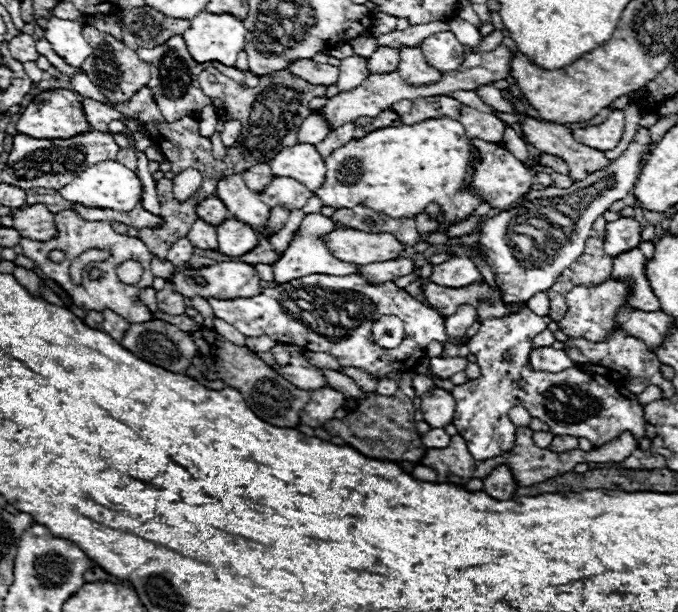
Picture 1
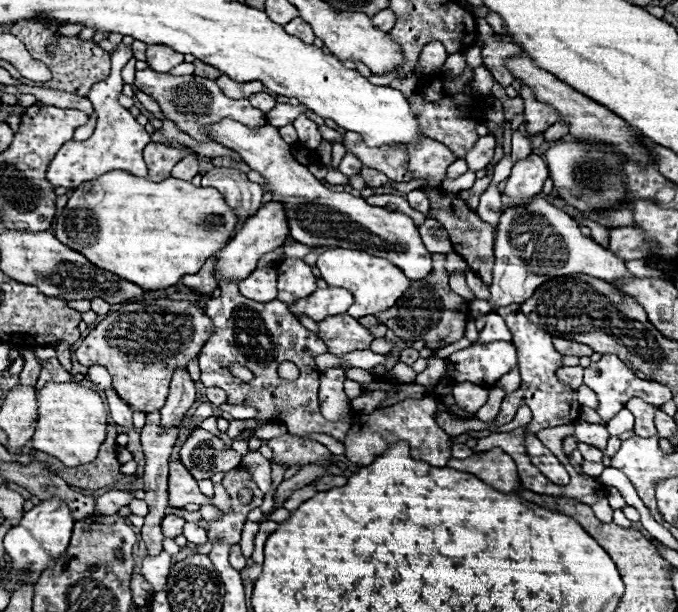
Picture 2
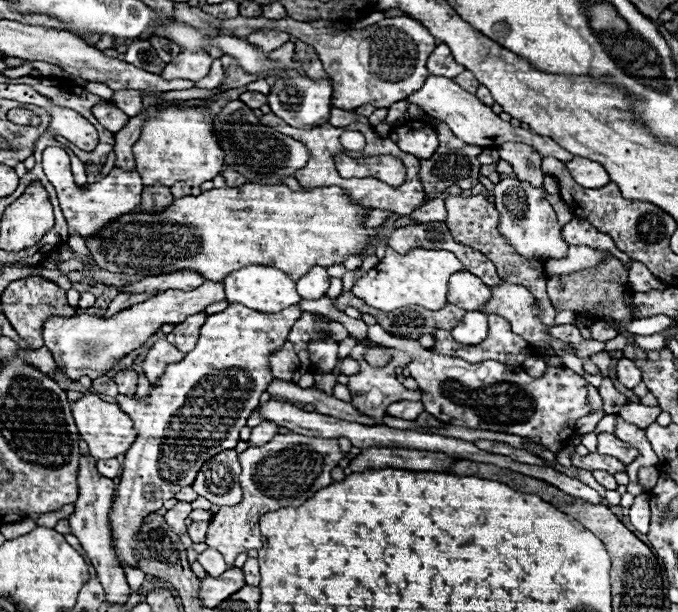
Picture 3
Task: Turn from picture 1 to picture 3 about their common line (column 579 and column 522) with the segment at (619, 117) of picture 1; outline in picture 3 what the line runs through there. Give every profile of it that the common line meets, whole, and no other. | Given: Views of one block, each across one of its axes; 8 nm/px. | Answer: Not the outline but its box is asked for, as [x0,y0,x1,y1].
[406,74,574,162]

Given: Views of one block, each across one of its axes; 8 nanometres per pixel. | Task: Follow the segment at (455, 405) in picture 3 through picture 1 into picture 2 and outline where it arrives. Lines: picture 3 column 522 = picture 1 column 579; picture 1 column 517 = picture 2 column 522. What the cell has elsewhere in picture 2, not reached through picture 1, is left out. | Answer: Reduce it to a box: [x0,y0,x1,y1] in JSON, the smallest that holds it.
[496,306,580,484]

